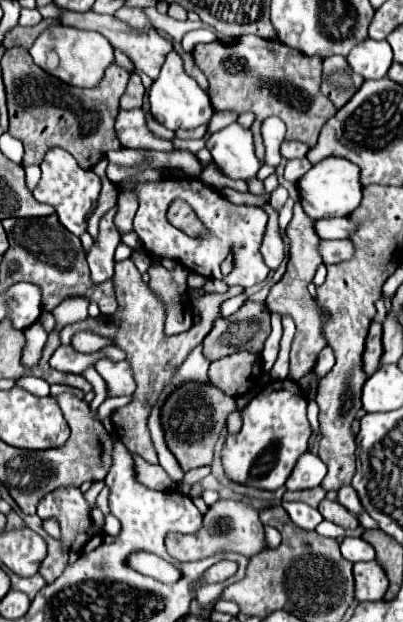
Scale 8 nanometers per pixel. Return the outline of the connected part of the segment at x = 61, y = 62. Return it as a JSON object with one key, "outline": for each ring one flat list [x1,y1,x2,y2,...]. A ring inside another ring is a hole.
{"outline":[[54,23,46,31,42,31,40,37,34,41,34,45,30,47,30,55,36,65,46,69,60,81,74,87,94,87,102,81,104,71,112,65,114,47,104,35,96,31,80,31,76,27],[52,55,56,55,56,59]]}

